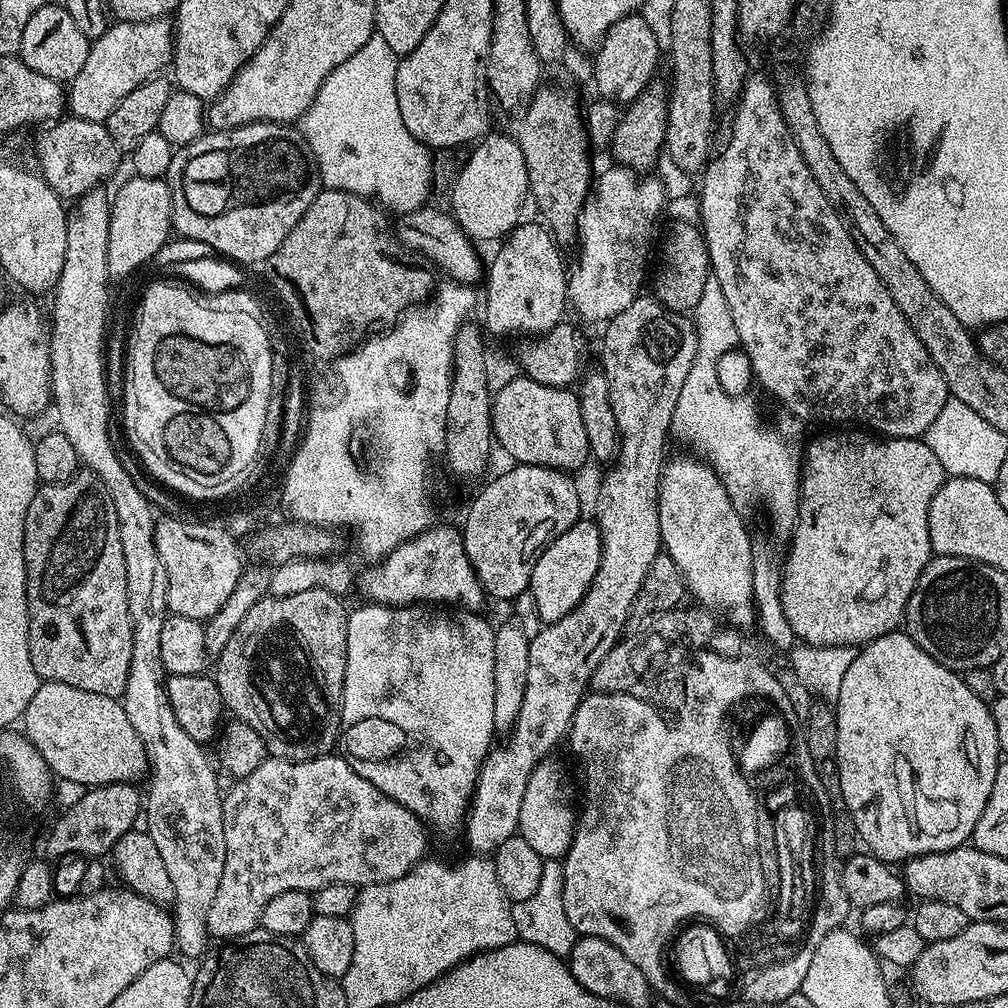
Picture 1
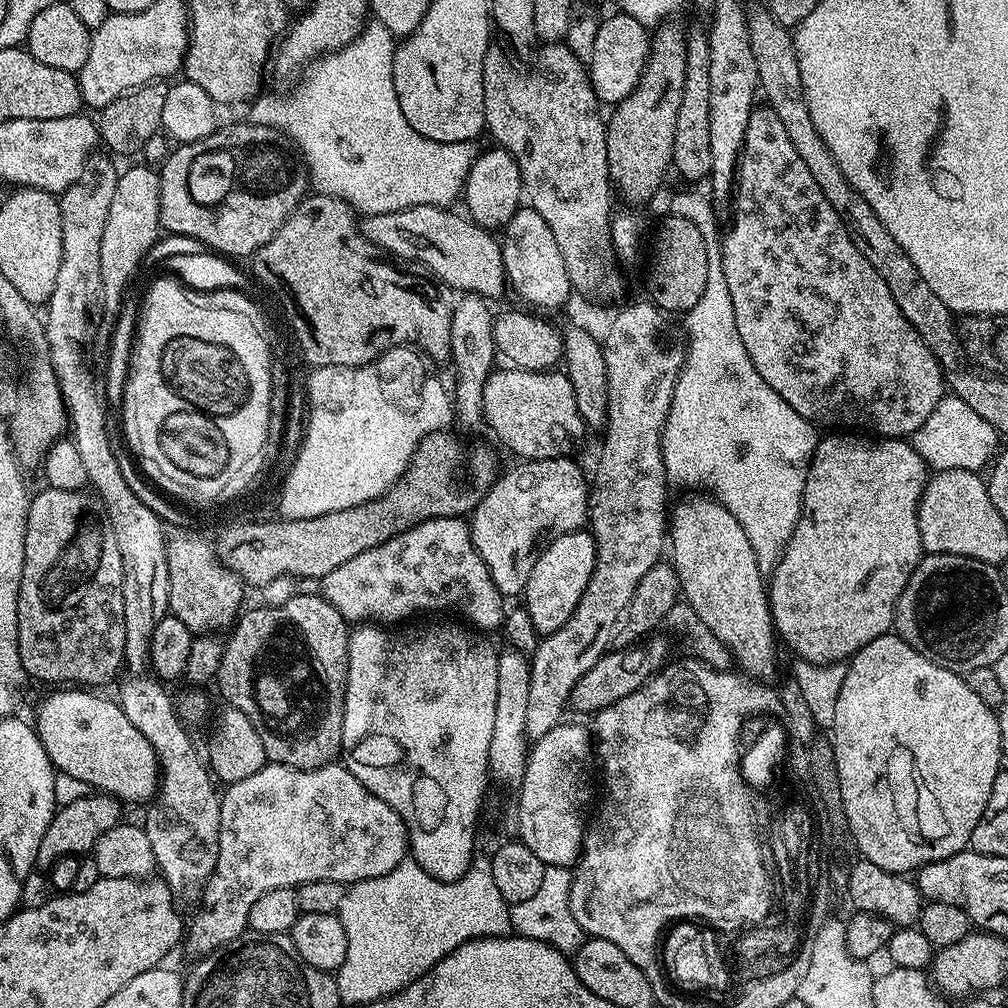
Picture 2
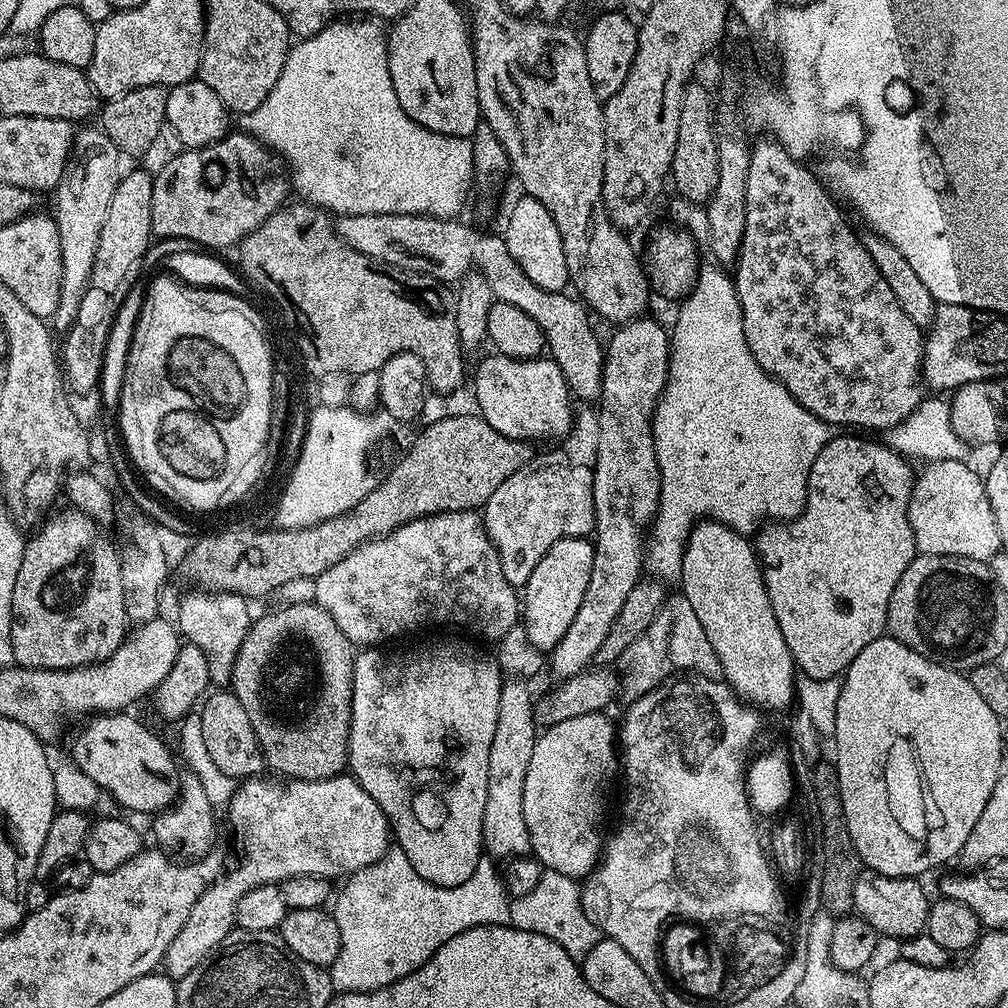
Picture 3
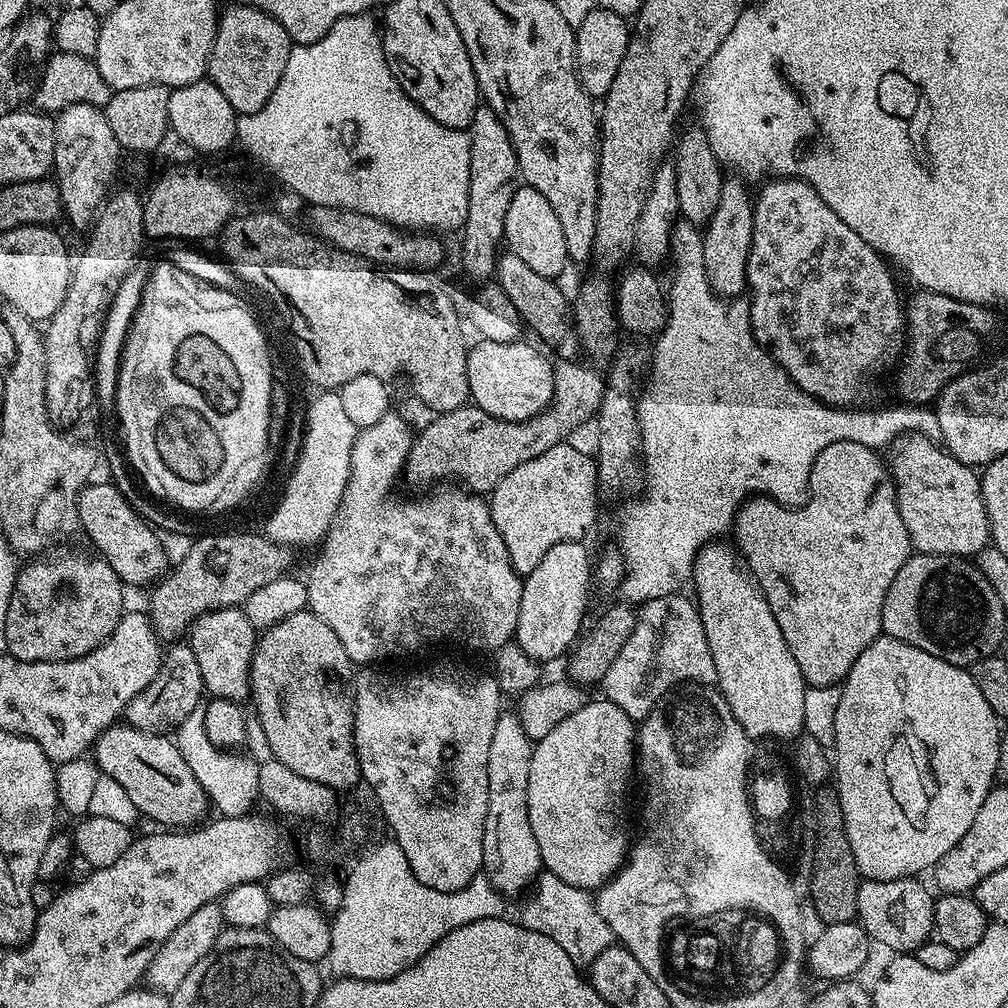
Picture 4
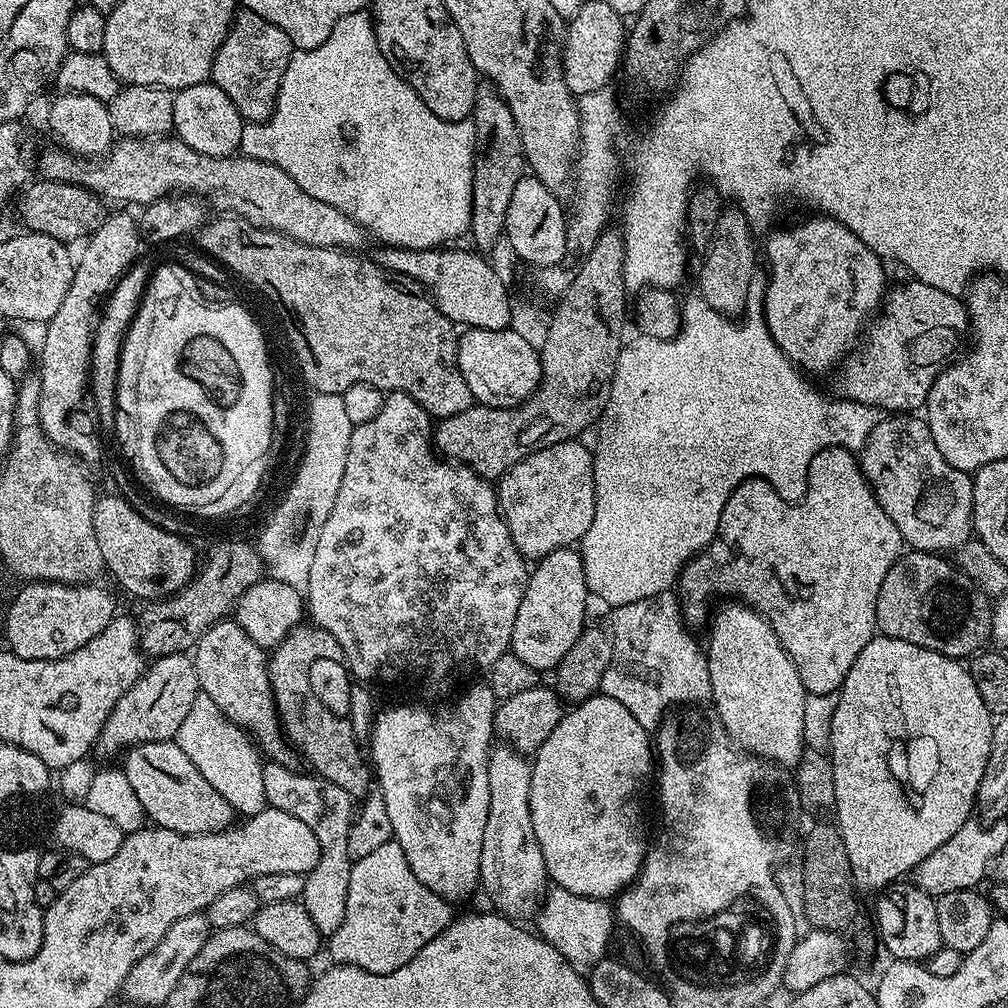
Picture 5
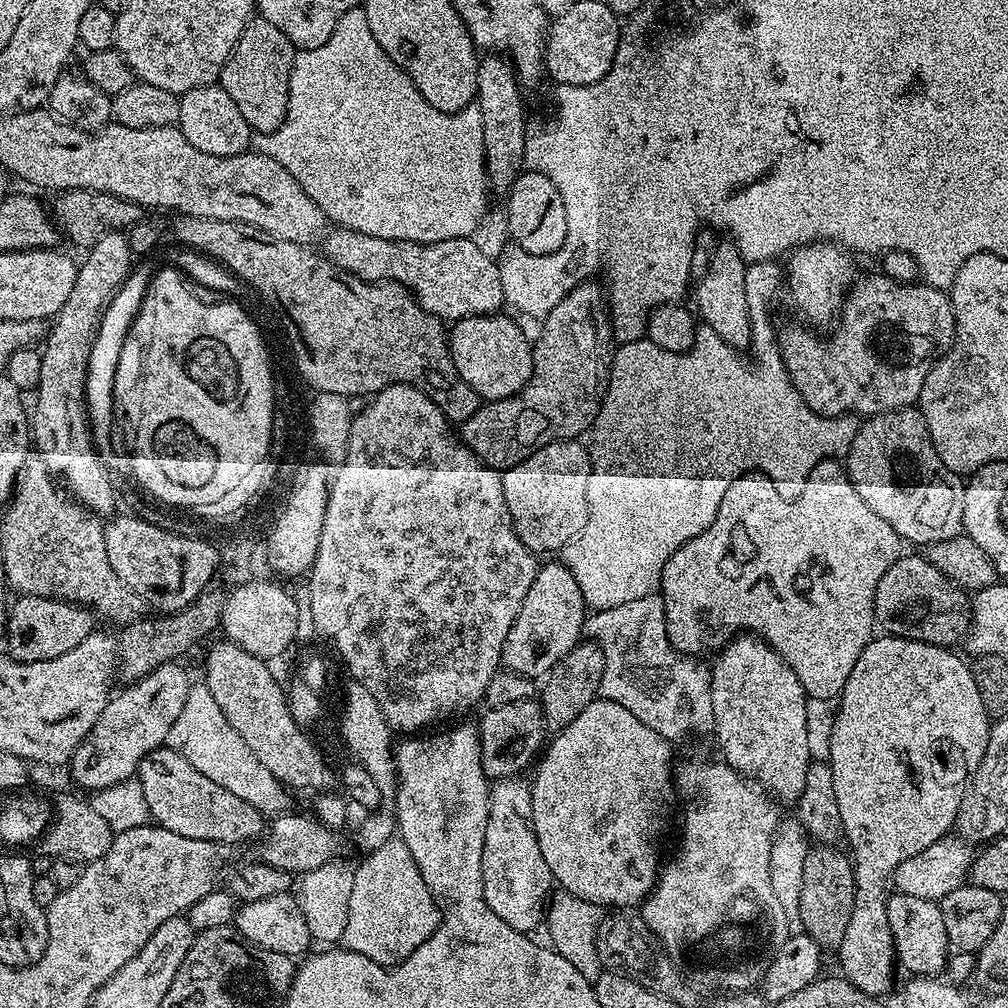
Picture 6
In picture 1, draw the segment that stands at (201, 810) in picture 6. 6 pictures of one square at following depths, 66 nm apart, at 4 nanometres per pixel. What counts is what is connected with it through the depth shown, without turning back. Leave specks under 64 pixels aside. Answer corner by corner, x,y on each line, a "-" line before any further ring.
44,682
34,698
30,698
22,723
23,735
42,754
53,777
85,786
130,784
145,779
142,738
134,734
124,705
115,696
90,694
90,690

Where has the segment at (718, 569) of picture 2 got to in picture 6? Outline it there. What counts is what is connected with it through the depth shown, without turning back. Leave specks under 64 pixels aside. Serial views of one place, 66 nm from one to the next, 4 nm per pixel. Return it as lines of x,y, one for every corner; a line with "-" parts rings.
740,634
729,640
720,649
715,660
716,665
711,665
710,668
714,737
720,743
723,763
729,764
735,772
759,785
773,801
781,805
795,805
806,783
810,763
806,746
806,702
809,697
804,695
804,687
802,682
798,682
798,674
794,674
792,667
755,634

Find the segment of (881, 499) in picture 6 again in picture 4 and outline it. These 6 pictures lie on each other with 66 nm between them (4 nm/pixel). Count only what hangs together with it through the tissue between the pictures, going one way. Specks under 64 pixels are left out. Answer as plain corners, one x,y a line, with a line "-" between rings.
902,432
895,436
886,449
886,463
888,471
892,473
892,482
896,485
898,514
902,514
902,522
906,522
912,547
917,553
972,558
990,544
980,476
973,465
958,462
958,458
950,455
933,437
924,436
921,432

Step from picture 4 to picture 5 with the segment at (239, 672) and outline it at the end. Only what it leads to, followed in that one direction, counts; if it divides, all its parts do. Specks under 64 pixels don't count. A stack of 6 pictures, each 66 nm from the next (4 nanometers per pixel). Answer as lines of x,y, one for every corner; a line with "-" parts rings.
225,618
210,626
206,634
202,634
196,643
192,661
198,674
200,691
208,695
218,710
222,710
226,719
254,738
259,751
269,761
291,765
294,749
280,727
265,649
254,642
235,619

